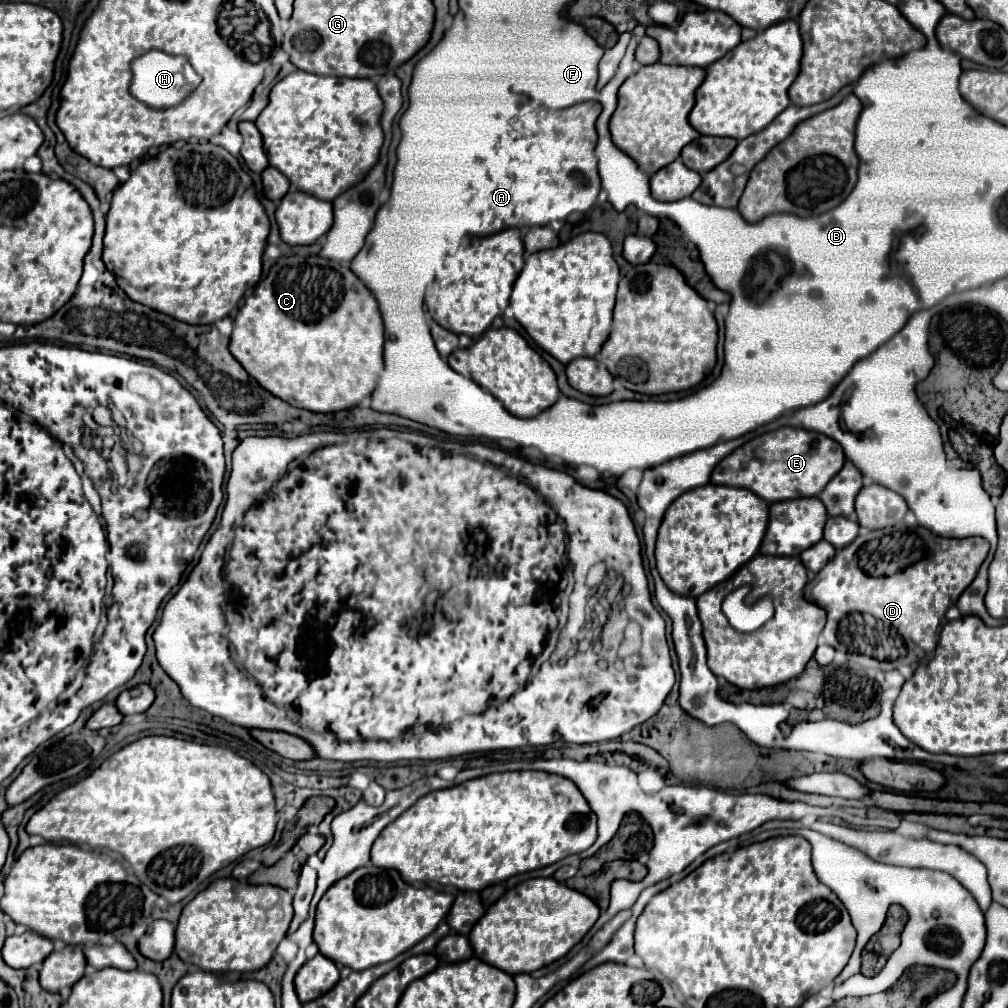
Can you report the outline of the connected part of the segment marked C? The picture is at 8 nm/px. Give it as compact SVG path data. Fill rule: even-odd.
M284 256L266 278L262 278L254 292L234 318L230 336L230 352L242 368L254 376L268 392L296 408L312 412L336 412L362 404L374 390L382 372L382 344L384 326L374 294L364 286L362 310L362 282L356 274L322 256Z

